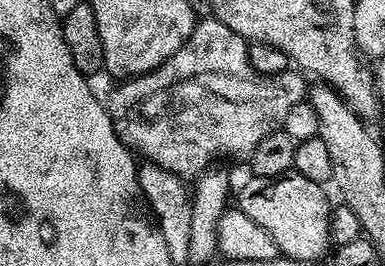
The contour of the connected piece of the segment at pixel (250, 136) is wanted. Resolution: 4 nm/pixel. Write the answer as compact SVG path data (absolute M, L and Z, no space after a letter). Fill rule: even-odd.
M214 17L200 18L198 22L196 22L193 33L185 41L185 45L181 45L181 49L177 49L177 53L173 53L173 57L169 57L155 71L150 71L144 75L137 75L120 82L123 84L112 93L111 100L109 98L106 100L105 106L111 118L111 124L115 127L117 137L123 144L131 148L134 152L137 152L140 156L143 154L146 160L157 163L180 177L188 177L187 175L191 175L190 177L198 176L200 172L210 164L207 162L209 162L214 155L229 153L231 155L243 155L243 157L250 156L251 151L257 149L257 144L261 142L261 137L265 137L271 131L280 130L285 121L285 117L289 113L289 109L293 105L304 102L305 96L309 91L309 83L306 83L305 80L307 79L295 69L286 72L285 80L287 79L287 87L282 87L282 85L279 84L280 80L278 78L270 75L259 75L257 69L253 69L253 65L249 61L247 45L248 40L243 39L235 33L233 29L229 29L228 25L223 24L221 20Z

